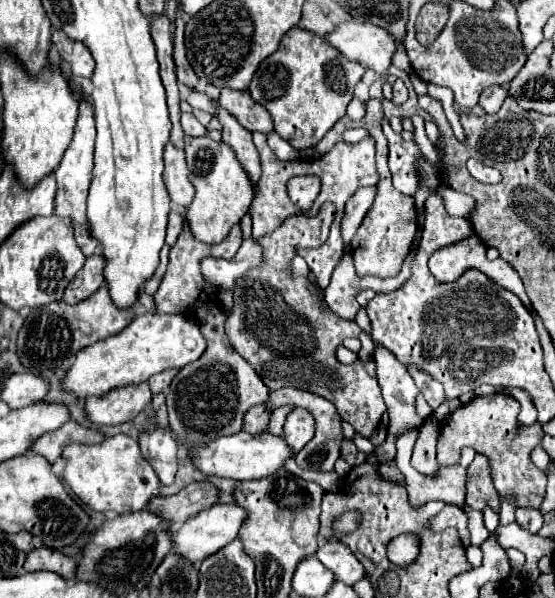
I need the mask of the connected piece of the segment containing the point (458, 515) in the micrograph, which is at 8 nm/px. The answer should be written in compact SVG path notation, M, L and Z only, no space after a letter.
M445 506L443 512L439 516L435 516L433 520L433 528L435 530L443 530L445 527L453 527L459 532L461 544L465 548L471 545L470 543L470 533L467 530L467 516L461 508L457 506Z

